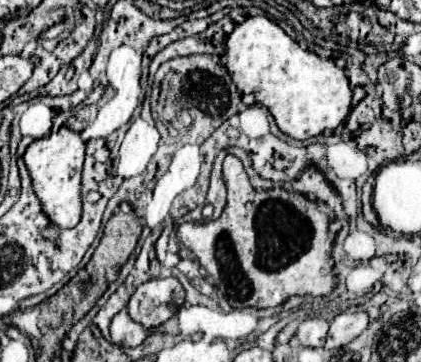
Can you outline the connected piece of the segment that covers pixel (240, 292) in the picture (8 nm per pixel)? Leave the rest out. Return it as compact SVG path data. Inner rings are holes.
M227 154L223 162L223 180L227 184L227 206L217 220L211 222L183 222L177 226L177 240L189 248L199 264L211 276L213 286L217 286L229 300L233 308L275 308L281 306L291 296L327 296L335 288L335 278L331 274L329 254L333 242L329 240L329 218L313 202L301 194L287 192L283 188L271 188L255 192L241 160Z

